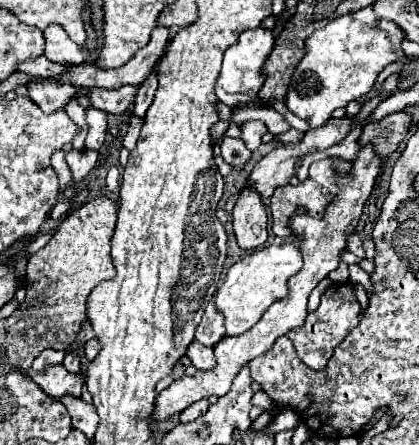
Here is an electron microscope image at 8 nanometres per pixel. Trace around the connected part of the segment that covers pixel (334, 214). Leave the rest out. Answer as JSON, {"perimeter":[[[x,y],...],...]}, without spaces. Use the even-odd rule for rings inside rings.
{"perimeter":[[[366,143],[366,147],[358,147],[358,153],[356,157],[352,159],[352,167],[346,175],[340,175],[334,167],[332,167],[332,161],[336,157],[326,157],[326,159],[320,159],[320,161],[314,161],[310,165],[310,179],[316,181],[320,187],[322,187],[322,193],[328,193],[332,195],[332,201],[326,205],[324,209],[324,215],[322,219],[314,219],[308,215],[308,211],[304,209],[298,209],[292,217],[290,217],[290,231],[296,239],[296,245],[300,247],[300,253],[304,257],[304,265],[302,269],[290,277],[290,283],[288,283],[288,295],[286,299],[278,299],[278,303],[270,305],[260,321],[250,327],[244,335],[238,335],[238,337],[230,337],[230,339],[222,339],[216,347],[214,347],[214,359],[216,359],[216,365],[210,369],[210,371],[196,371],[196,375],[188,377],[188,375],[182,375],[180,379],[172,381],[170,387],[166,387],[158,397],[156,397],[156,403],[154,403],[154,411],[152,411],[152,419],[154,421],[164,421],[176,413],[180,413],[182,409],[186,409],[188,405],[192,405],[194,401],[200,401],[202,397],[208,397],[208,395],[224,395],[232,381],[234,381],[234,375],[238,375],[238,371],[248,363],[252,361],[254,357],[260,357],[264,355],[278,337],[286,335],[288,331],[292,329],[298,329],[302,327],[302,323],[306,321],[306,315],[308,315],[308,295],[310,291],[324,279],[328,277],[330,271],[334,271],[340,263],[340,253],[346,249],[346,235],[348,233],[354,233],[358,221],[360,221],[360,215],[362,215],[362,205],[364,201],[368,199],[372,187],[374,187],[374,181],[378,177],[378,173],[382,171],[382,159],[378,159],[378,155],[374,155],[374,147],[370,147],[370,143]]]}

